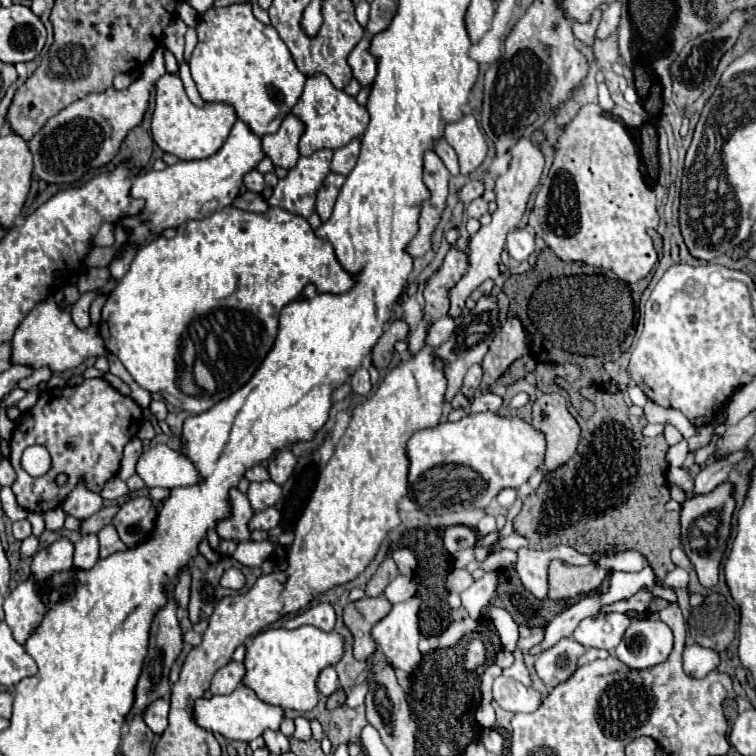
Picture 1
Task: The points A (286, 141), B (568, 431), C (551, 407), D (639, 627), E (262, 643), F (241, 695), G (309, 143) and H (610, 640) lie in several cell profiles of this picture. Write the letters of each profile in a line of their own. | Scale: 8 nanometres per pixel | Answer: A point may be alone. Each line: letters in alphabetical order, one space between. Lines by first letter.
A
B C
D
E
F
G
H

